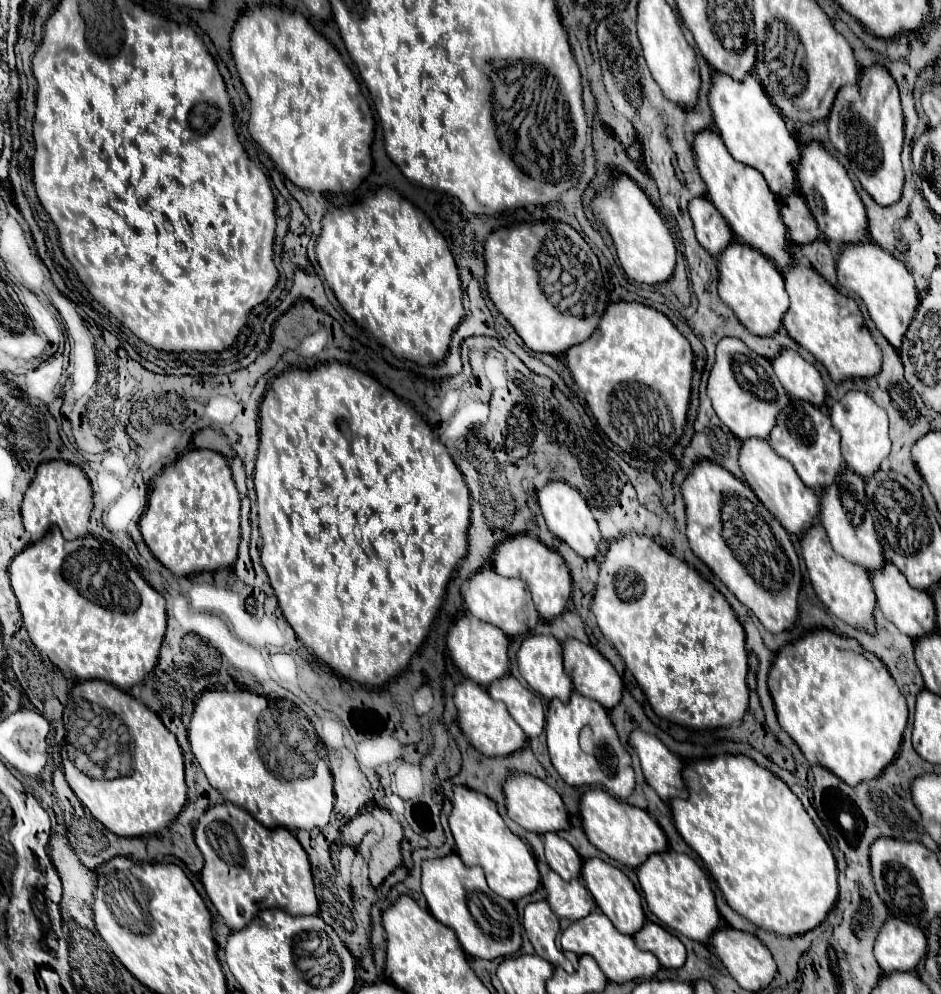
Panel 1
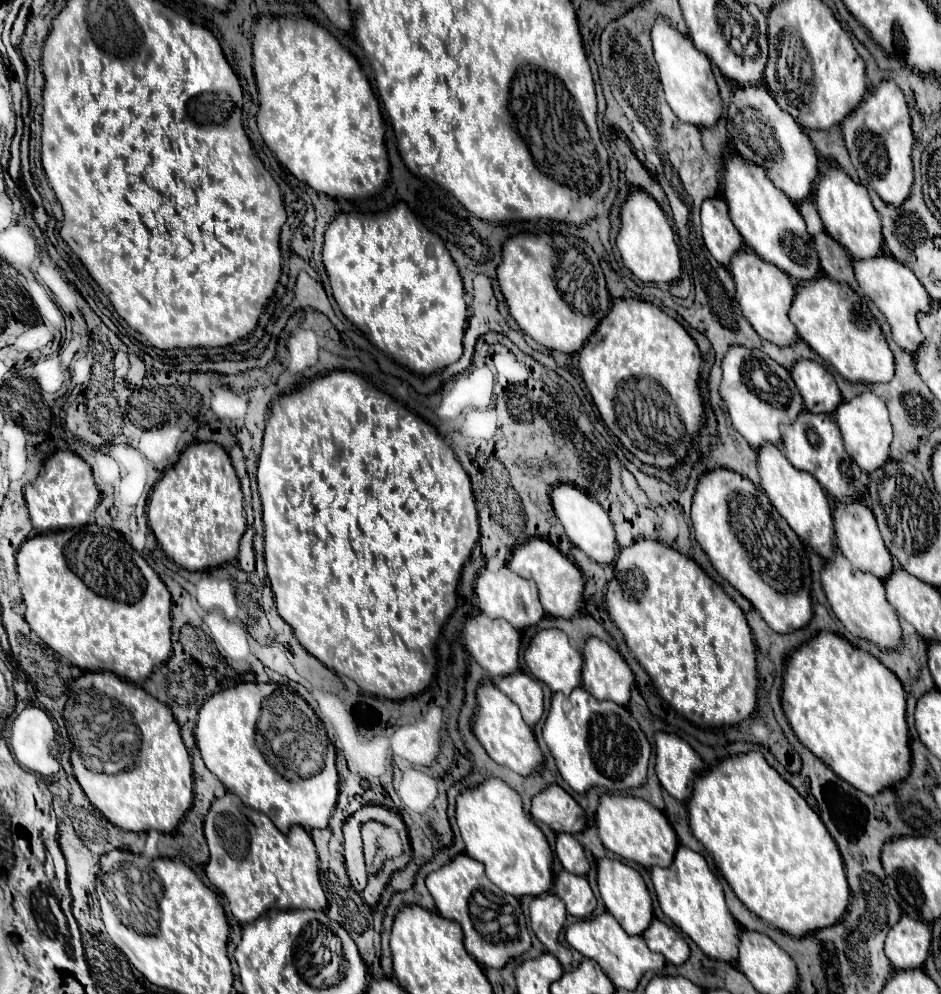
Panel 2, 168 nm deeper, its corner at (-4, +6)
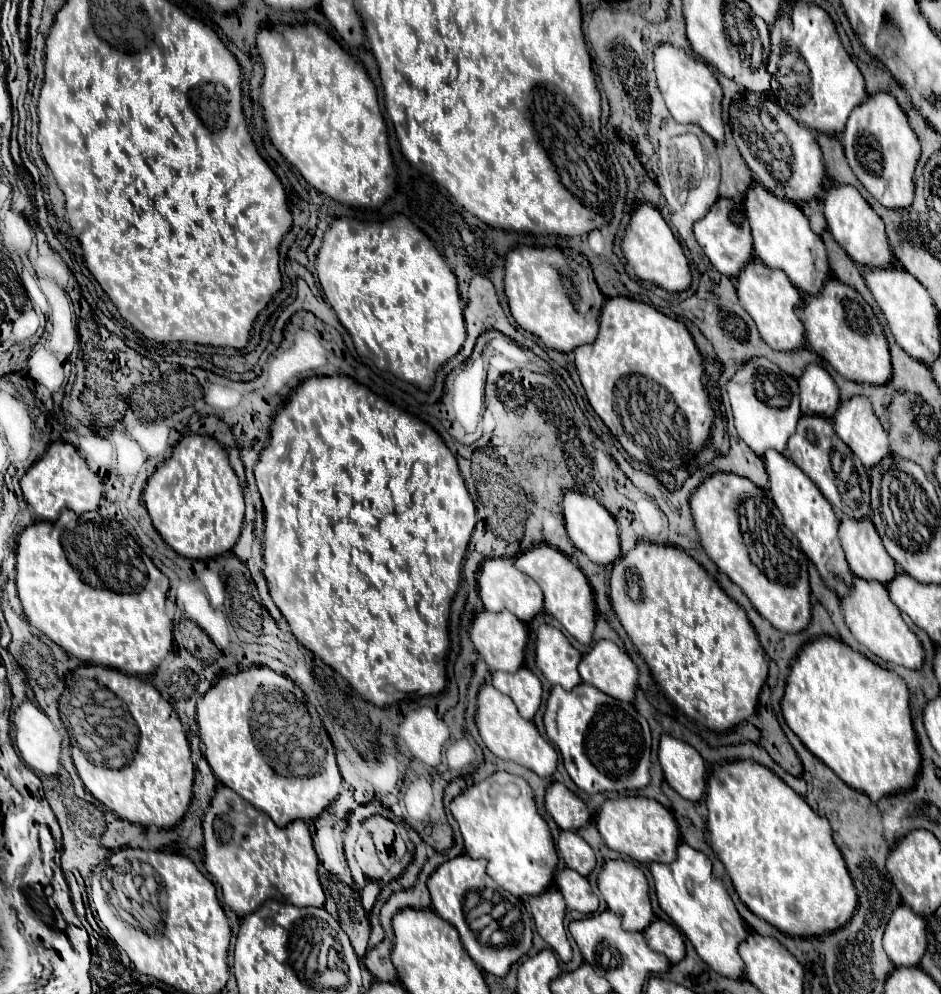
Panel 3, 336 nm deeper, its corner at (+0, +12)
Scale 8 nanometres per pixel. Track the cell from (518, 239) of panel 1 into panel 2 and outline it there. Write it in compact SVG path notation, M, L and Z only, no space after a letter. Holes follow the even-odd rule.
M520 232L516 236L510 236L502 244L498 284L506 298L510 316L516 320L520 330L548 350L558 350L566 354L578 352L608 312L608 296L600 300L600 308L596 308L592 316L580 316L580 312L568 308L568 304L560 300L560 292L552 288L552 240L548 240L548 234Z

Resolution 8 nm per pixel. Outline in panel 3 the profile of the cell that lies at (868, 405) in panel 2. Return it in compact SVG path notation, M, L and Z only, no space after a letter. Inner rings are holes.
M856 396L842 402L832 420L836 434L860 458L864 468L876 466L884 456L890 454L888 432L874 416L868 398Z

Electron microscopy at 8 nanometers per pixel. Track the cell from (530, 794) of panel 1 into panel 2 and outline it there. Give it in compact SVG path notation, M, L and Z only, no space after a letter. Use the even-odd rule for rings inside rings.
M558 784L548 786L532 798L530 814L536 822L548 824L554 832L576 834L584 830L586 814L580 804Z

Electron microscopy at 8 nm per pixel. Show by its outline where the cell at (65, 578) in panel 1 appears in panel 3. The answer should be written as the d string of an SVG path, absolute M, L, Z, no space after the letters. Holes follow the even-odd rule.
M64 510L60 514L58 520L54 522L34 522L30 524L18 538L18 546L16 546L16 584L18 584L18 596L22 600L24 606L24 614L28 616L28 620L42 632L46 634L52 642L56 642L64 652L90 662L90 664L100 664L100 666L108 666L114 670L120 670L124 674L132 674L132 676L150 676L158 664L166 658L166 654L172 650L172 620L166 614L166 594L168 594L168 578L154 566L154 562L144 554L144 550L136 544L136 540L130 536L130 532L116 520L112 518L102 518L98 512L86 512L86 514L74 514L70 510Z

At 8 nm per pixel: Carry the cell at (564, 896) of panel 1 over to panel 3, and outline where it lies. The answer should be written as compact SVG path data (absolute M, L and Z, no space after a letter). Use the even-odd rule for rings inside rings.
M564 868L556 874L558 890L564 894L566 906L582 914L592 914L598 910L598 896L592 892L590 882L578 872Z

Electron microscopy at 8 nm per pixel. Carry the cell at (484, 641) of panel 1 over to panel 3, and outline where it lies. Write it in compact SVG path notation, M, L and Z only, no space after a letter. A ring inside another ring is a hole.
M482 610L470 628L470 638L474 642L474 648L484 656L486 664L492 670L502 670L502 672L516 672L522 662L524 662L524 654L526 654L526 644L528 644L528 630L526 626L508 610L504 612L486 612Z

